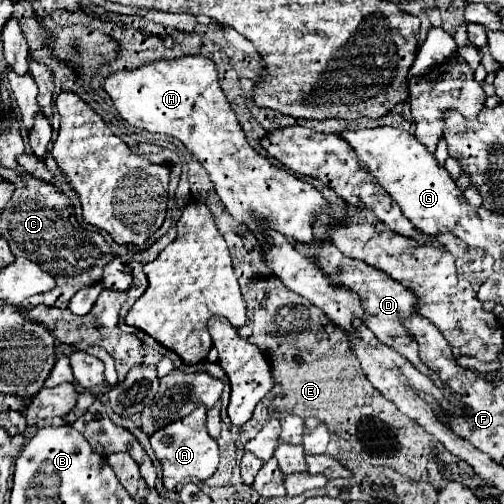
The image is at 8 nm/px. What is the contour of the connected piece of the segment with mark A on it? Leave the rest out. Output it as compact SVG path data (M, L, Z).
M201 405L191 415L177 419L151 435L151 447L161 463L163 485L167 491L173 491L179 483L185 483L185 481L203 483L207 477L211 477L217 471L219 447L217 447L217 441L207 433L205 415L207 415L207 407Z

